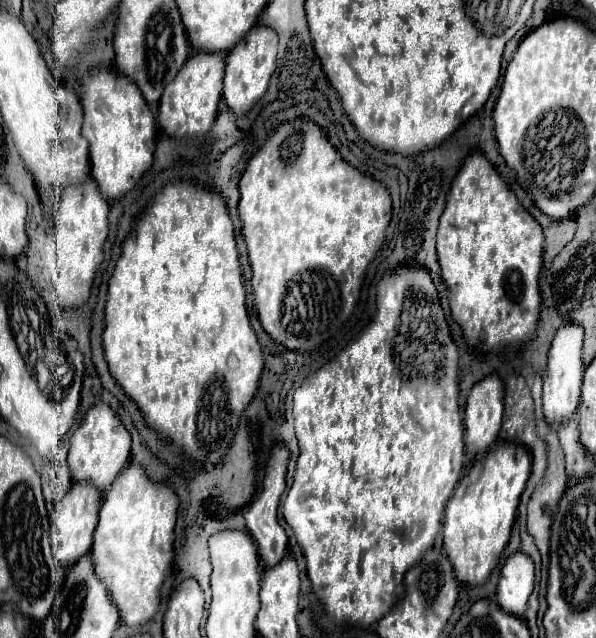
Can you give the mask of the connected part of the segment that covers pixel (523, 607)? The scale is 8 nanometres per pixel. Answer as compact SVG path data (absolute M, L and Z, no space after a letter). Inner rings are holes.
M517 551L505 561L501 569L501 579L497 585L497 603L501 605L503 611L523 617L527 611L529 597L533 593L533 585L535 585L533 559L523 551Z

